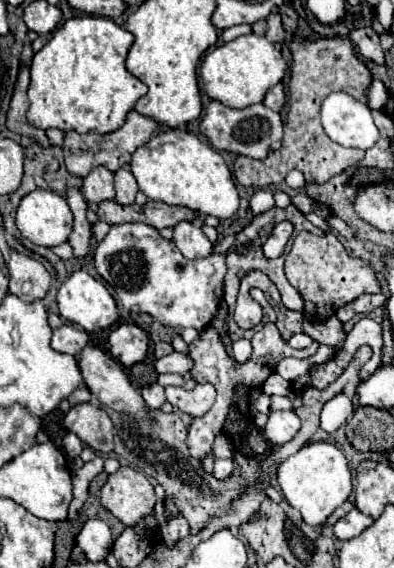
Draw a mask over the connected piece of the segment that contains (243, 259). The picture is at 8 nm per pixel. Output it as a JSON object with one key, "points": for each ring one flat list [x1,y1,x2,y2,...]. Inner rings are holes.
{"points":[[289,206,287,210,281,210,281,208,273,208,273,210,269,210,269,212,265,212,265,214,259,214,259,216,255,216,239,234,237,234,237,242,235,242,235,250,233,250,233,246,227,250,227,276,225,276,225,282,223,282,223,286,225,286,225,302,227,302,227,306,229,306,229,314,233,314,233,310,235,310,235,298,237,298,237,292,239,292,239,284,241,284,241,278,247,274,247,272,251,272,251,270,263,270,275,284,277,284,277,288,279,288,279,294,281,294,281,300,283,300,283,304,289,308,289,310,297,310,297,312,303,312,303,308,305,308,305,302,303,302,303,296,297,292,297,288,293,288,289,282,287,282,287,278,285,278,284,273,284,262,285,262,285,254,281,255,281,258,277,258,277,260,267,260,265,256,263,256,263,252,261,252,261,244,269,238,269,234,271,234,271,230,273,230,273,226,277,224,277,222,281,222,281,220,289,220,291,224,293,224,294,231,293,234,288,241,286,247,291,247,293,245,293,241,296,236,301,232,301,230,311,230,311,232,317,232,317,234,325,234,321,228,317,228,317,226,313,226,311,222,307,222,305,220,305,216,295,208,295,206]]}

